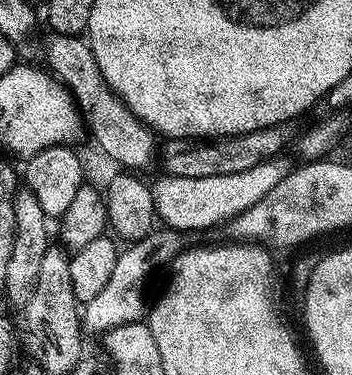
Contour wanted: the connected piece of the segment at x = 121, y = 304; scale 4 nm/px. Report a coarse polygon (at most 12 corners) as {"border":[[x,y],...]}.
{"border":[[175,233],[123,247],[110,281],[80,312],[105,334],[147,315],[146,279],[176,255]]}

